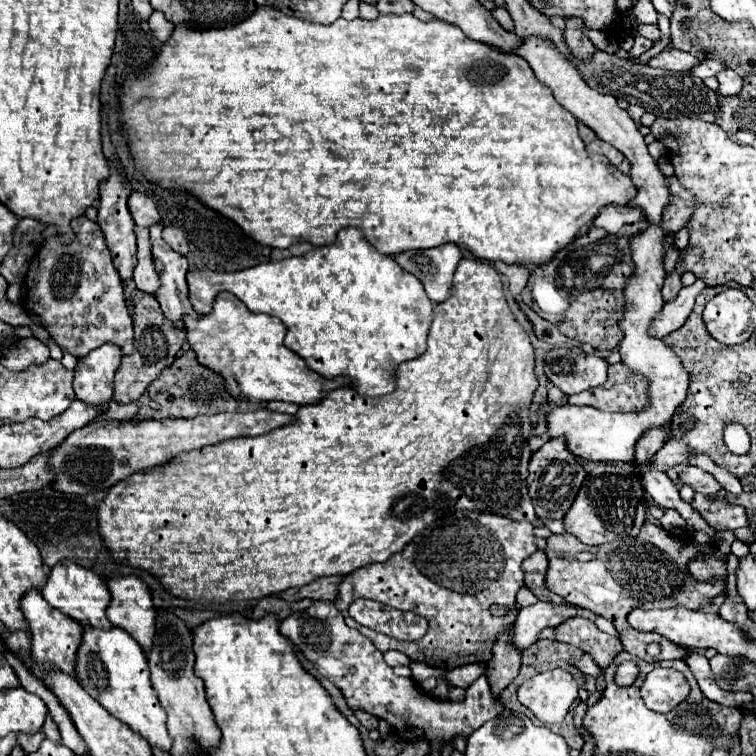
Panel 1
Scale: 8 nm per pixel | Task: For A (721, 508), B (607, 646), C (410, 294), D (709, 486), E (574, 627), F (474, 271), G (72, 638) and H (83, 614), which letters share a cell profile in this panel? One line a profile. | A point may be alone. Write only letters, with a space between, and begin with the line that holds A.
A
B E
C
D
F
G
H

